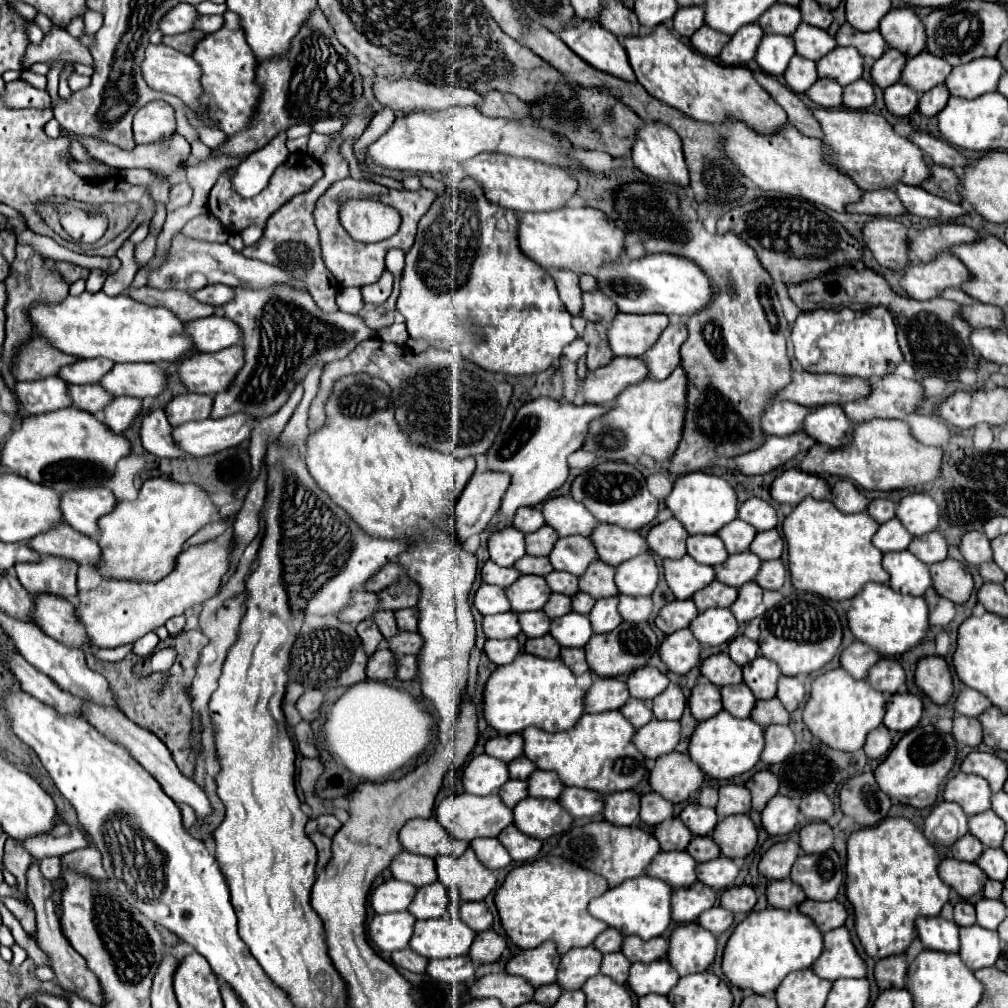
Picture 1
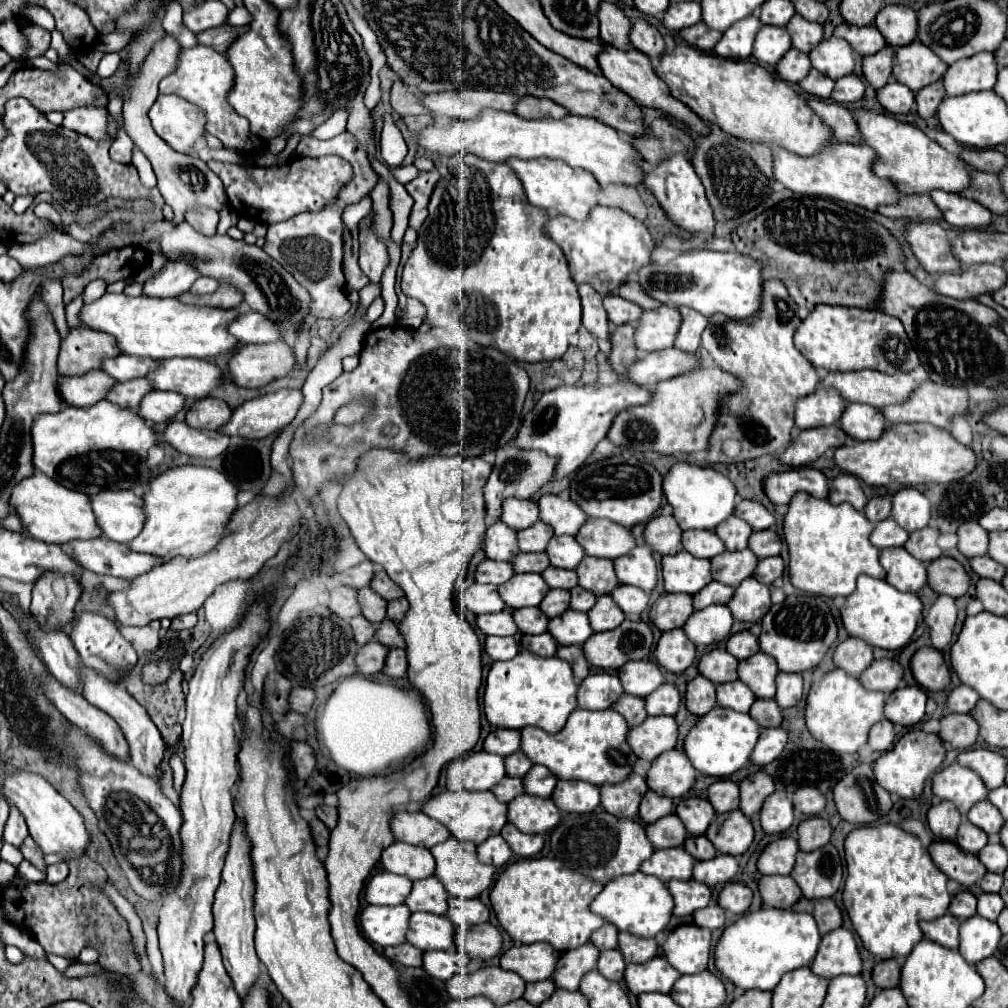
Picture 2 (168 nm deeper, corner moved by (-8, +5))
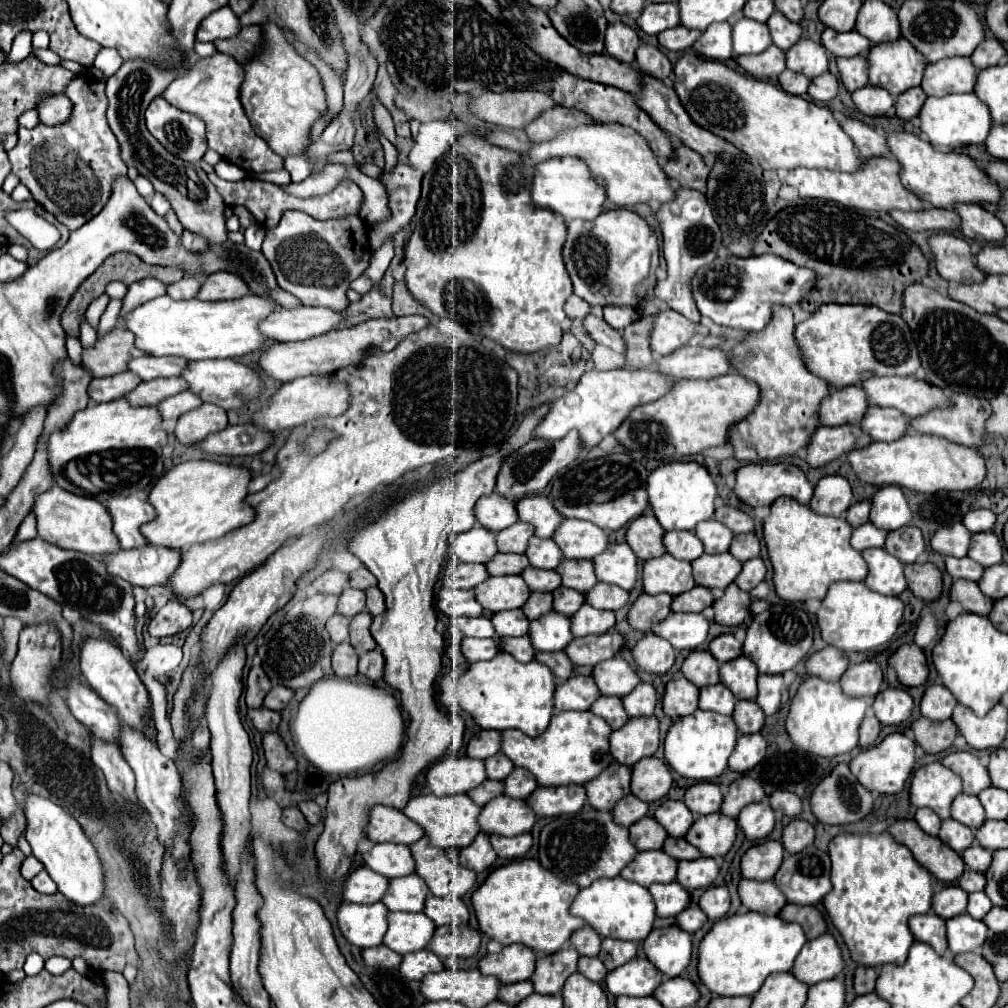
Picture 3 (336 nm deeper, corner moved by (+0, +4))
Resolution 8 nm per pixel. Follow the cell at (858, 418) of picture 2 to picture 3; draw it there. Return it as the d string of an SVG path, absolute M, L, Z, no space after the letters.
M872 406L866 410L864 418L860 420L860 428L872 440L892 442L908 430L908 418L902 412L896 412L892 408Z

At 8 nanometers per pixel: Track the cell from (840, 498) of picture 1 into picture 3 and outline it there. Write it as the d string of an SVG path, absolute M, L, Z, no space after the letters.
M824 476L814 488L814 498L810 502L810 508L818 514L844 516L844 512L852 506L852 502L854 496L844 476Z

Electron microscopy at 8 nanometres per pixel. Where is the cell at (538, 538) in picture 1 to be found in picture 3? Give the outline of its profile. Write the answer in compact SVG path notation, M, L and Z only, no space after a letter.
M516 522L510 528L504 528L496 532L496 544L498 552L518 552L524 554L528 548L528 540L534 536L532 524Z

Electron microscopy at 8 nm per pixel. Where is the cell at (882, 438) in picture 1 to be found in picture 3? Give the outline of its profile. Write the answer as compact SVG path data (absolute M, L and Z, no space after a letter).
M906 432L894 442L870 442L864 448L848 452L848 462L862 482L874 486L896 484L914 492L938 492L938 490L970 490L978 486L986 476L986 466L978 450L960 446L942 436L930 436L920 432Z

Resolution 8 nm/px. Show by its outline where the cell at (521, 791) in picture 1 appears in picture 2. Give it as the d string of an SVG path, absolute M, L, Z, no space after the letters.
M504 777L496 787L492 787L490 789L500 801L504 801L504 803L508 803L508 801L512 801L514 797L518 797L518 795L522 795L524 793L524 785L522 785L522 779L518 779L518 777Z

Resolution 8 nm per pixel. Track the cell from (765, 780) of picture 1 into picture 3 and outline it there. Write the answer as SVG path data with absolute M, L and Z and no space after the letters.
M740 776L738 780L734 780L730 784L730 790L724 796L724 804L722 804L720 810L726 816L732 816L736 820L744 806L748 806L752 802L760 802L762 798L764 798L762 784L754 778L750 778L750 776Z

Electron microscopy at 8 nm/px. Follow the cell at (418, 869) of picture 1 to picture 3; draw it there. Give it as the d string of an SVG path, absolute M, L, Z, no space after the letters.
M374 844L372 850L364 854L364 862L374 872L386 876L386 878L400 878L414 872L416 862L412 860L412 852L404 844Z

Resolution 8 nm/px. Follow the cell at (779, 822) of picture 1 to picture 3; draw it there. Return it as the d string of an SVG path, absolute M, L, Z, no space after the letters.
M768 800L748 804L740 812L738 824L744 830L748 840L762 840L762 838L766 838L774 830L774 812L772 812Z

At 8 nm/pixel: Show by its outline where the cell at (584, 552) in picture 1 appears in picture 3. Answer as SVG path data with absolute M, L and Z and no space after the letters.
M532 538L528 542L526 556L532 566L542 568L542 570L556 570L558 564L564 560L562 550L554 540L542 540L542 538Z

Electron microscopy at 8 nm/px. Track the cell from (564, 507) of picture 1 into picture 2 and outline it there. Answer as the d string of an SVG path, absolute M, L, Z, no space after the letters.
M542 495L538 499L540 521L548 523L554 529L554 535L576 535L584 525L588 515L570 499L558 495Z

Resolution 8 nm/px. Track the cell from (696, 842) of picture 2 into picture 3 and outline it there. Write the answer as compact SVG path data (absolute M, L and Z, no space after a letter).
M668 836L668 840L664 842L662 850L668 852L674 860L696 860L696 858L702 856L698 848L688 844L686 838L672 838L672 836Z

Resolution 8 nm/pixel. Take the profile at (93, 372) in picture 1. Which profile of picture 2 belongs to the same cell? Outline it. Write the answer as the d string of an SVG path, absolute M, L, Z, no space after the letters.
M120 355L116 359L106 359L104 371L116 381L130 381L134 377L146 377L148 371L156 367L156 363L156 359L136 359L134 355Z

